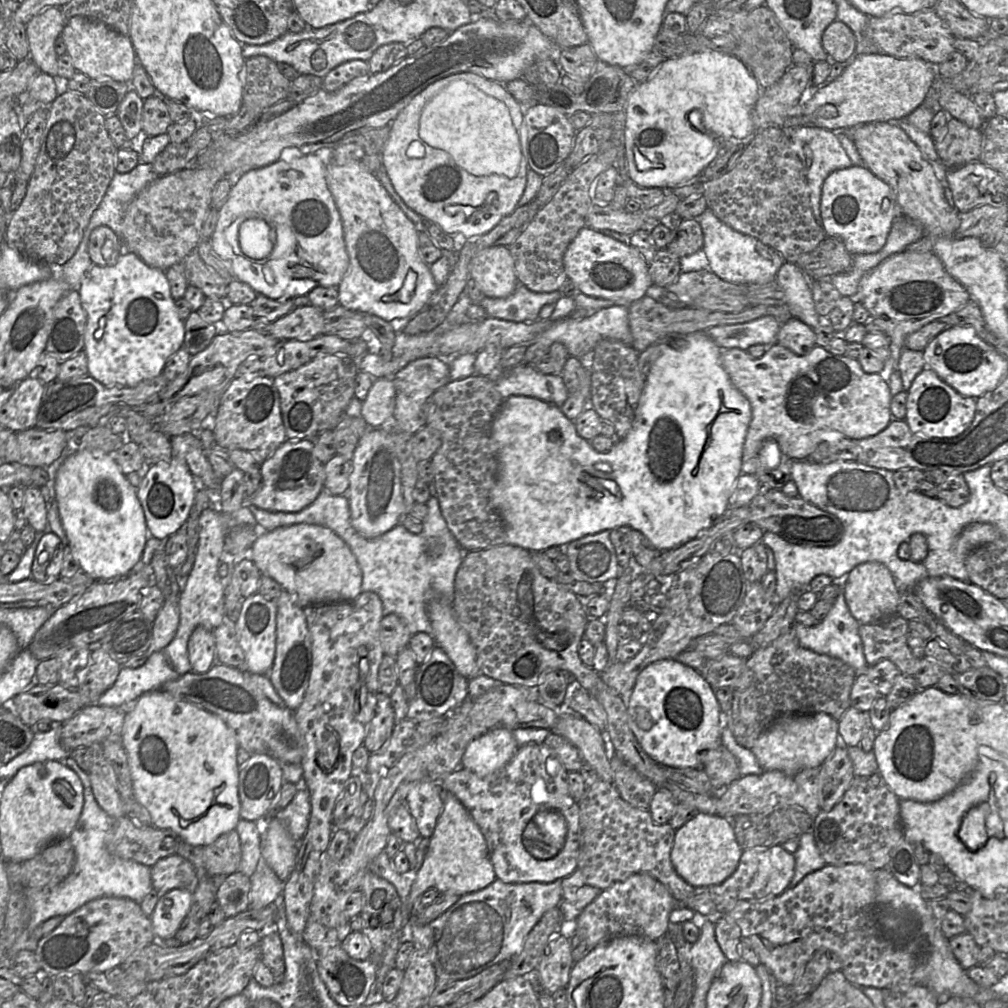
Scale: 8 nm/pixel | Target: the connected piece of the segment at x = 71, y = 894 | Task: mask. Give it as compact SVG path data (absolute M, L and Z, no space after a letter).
M70 757L65 760L65 765L78 775L84 793L84 804L80 818L69 836L75 851L76 861L72 872L58 885L42 889L25 889L31 911L30 920L12 947L6 950L8 960L23 949L35 951L40 940L33 938L32 933L35 928L52 917L67 916L85 903L99 897L129 898L140 904L153 889L150 866L124 860L108 852L105 846L105 836L111 827L111 818L97 803L88 774Z

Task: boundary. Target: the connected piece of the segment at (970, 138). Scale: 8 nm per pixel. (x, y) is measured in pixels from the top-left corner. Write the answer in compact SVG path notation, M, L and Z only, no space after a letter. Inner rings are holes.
M949 118L945 136L936 142L936 150L946 167L958 167L980 161L983 149L983 131L966 125L957 118Z

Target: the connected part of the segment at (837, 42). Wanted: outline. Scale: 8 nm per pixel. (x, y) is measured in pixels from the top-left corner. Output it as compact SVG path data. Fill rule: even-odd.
M836 19L822 35L822 45L830 57L838 62L849 62L855 54L856 37L844 22Z

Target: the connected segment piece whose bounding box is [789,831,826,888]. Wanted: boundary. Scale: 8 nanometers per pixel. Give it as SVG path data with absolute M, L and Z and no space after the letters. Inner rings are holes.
M811 831L800 835L799 846L793 855L795 857L795 873L789 888L796 886L806 875L820 870L826 865Z

